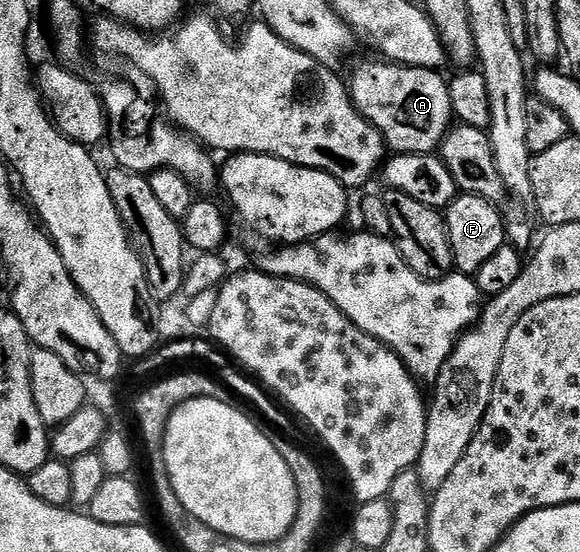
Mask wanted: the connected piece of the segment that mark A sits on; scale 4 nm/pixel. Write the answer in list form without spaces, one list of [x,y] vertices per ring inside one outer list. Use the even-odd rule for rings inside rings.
[[[387,61],[360,62],[352,70],[350,93],[356,110],[371,126],[378,128],[384,138],[385,147],[397,154],[430,154],[439,151],[454,122],[452,105],[450,104],[449,79],[443,78],[440,70],[427,70],[417,66],[389,64]]]

